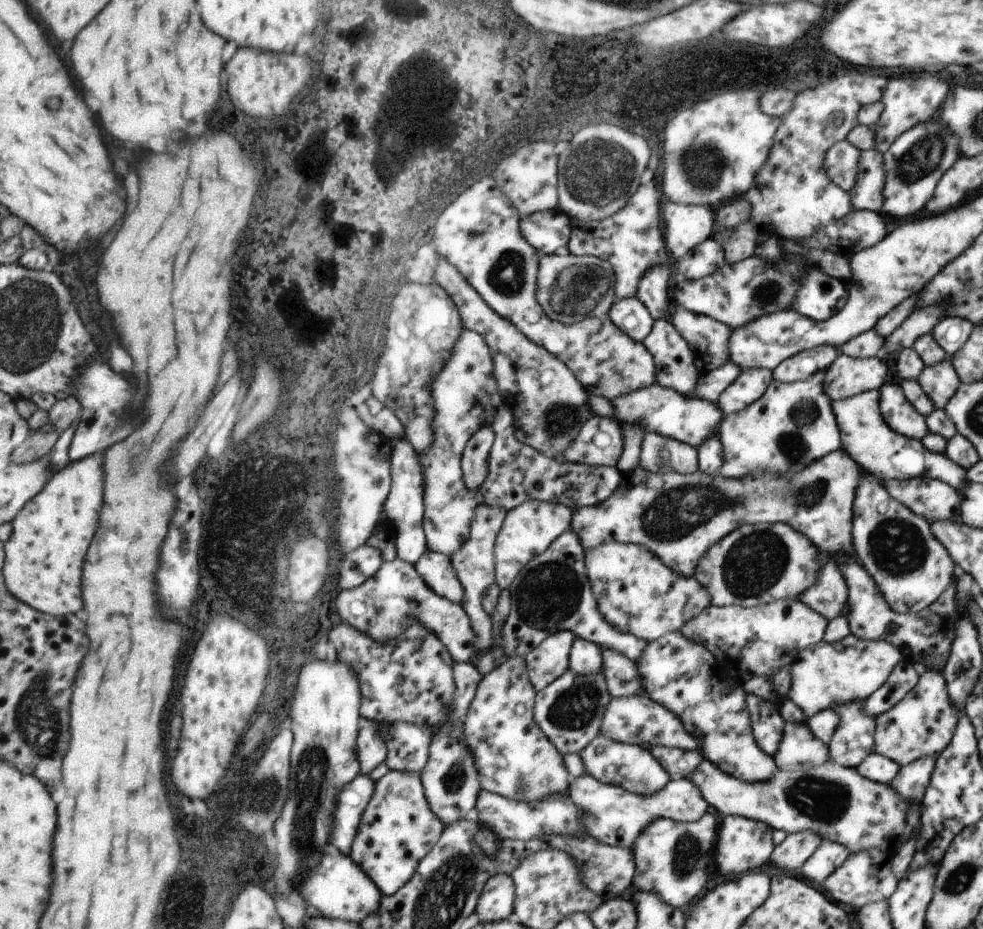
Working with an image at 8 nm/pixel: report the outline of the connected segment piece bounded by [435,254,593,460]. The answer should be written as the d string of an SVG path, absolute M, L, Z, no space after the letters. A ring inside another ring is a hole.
M437 254L435 284L439 284L453 298L461 314L463 328L481 334L489 344L493 354L493 372L499 384L497 396L503 400L503 406L511 410L515 420L513 436L523 446L531 446L543 456L559 460L559 456L579 436L581 426L593 416L589 394L579 378L569 370L569 366L565 366L565 362L547 352L543 346L537 346L517 326L489 308L481 294L467 282L467 278L441 254Z

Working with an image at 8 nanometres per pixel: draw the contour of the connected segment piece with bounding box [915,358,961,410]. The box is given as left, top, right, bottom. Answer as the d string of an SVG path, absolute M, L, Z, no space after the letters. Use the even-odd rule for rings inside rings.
M945 358L941 364L925 366L915 380L921 384L925 394L933 400L937 410L943 410L961 386L959 374L955 372L949 358Z

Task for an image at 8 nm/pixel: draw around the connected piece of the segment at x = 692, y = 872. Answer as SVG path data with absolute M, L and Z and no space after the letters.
M705 814L697 822L675 822L671 818L657 818L637 834L631 852L635 858L633 886L639 892L655 892L665 904L681 906L685 910L707 882L715 844L715 820Z

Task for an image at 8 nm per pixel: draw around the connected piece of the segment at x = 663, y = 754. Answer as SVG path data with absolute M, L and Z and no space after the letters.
M653 746L649 752L659 760L659 764L675 778L691 776L693 770L705 760L699 750L681 750L681 748L663 748Z

